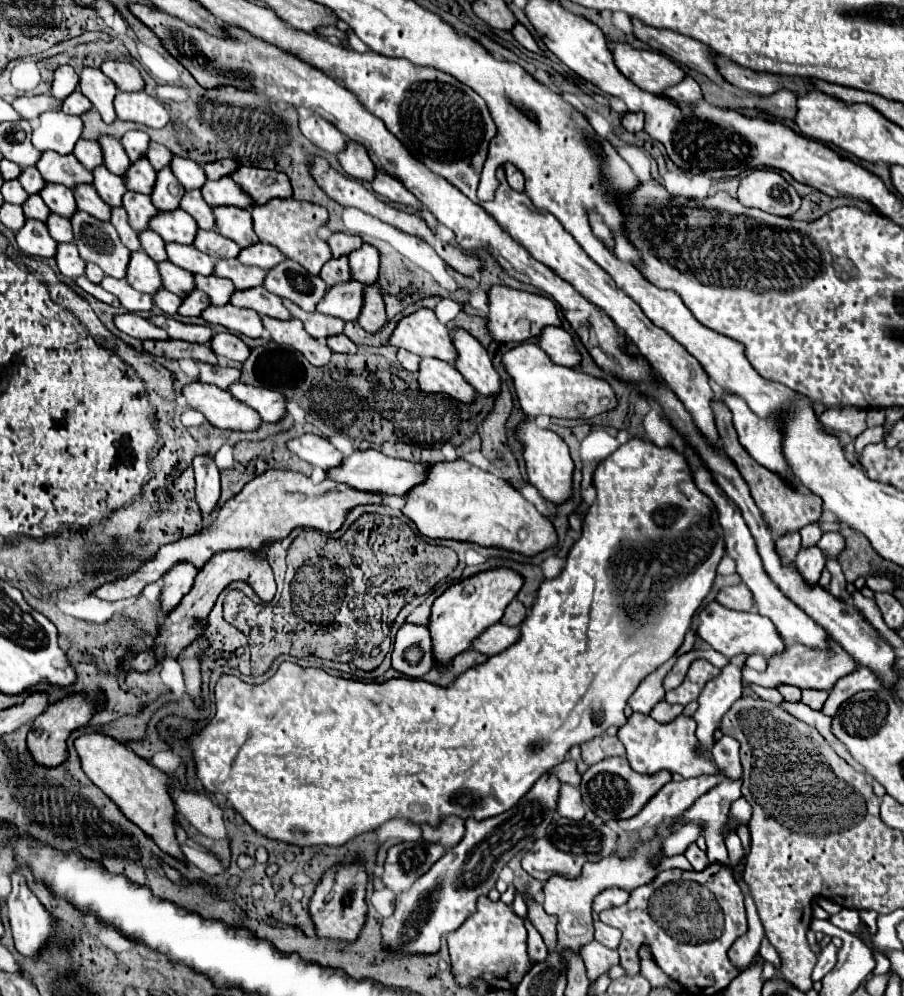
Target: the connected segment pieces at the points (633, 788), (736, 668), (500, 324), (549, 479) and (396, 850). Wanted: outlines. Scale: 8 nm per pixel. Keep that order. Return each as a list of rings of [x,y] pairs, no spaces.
[[[606,758],[588,770],[582,772],[580,792],[584,804],[602,820],[626,820],[636,816],[646,802],[658,794],[658,790],[672,780],[672,774],[668,770],[660,770],[656,774],[638,774],[630,768],[626,758]]]
[[[746,654],[730,658],[722,672],[714,680],[710,680],[698,696],[700,708],[696,710],[694,720],[698,724],[696,736],[702,750],[710,750],[714,746],[714,732],[720,718],[742,696],[742,668],[746,658]]]
[[[492,286],[488,292],[488,304],[488,330],[498,342],[526,342],[538,338],[546,326],[562,326],[554,302],[540,294],[512,290],[508,286]]]
[[[532,418],[520,424],[518,428],[518,438],[524,444],[524,460],[526,460],[526,470],[528,470],[528,482],[540,492],[540,496],[552,504],[564,504],[566,500],[572,498],[572,472],[574,464],[568,454],[568,446],[560,436],[556,436],[550,430],[544,430],[536,426]]]
[[[426,840],[402,842],[392,846],[384,864],[384,884],[396,894],[404,888],[410,888],[410,884],[414,884],[418,876],[426,874],[446,854],[446,850],[448,848],[440,844],[430,844]]]

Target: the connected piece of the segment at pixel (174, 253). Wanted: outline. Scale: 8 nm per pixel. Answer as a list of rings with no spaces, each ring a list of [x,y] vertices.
[[[168,244],[166,252],[168,252],[168,258],[172,264],[176,264],[192,274],[202,274],[202,276],[214,274],[216,260],[210,260],[210,256],[206,256],[204,252],[198,252],[198,248],[194,248],[194,246]]]

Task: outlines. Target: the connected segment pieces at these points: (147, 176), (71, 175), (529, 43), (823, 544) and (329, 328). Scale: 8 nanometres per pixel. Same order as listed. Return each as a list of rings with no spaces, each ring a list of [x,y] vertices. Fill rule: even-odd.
[[[138,160],[138,164],[130,166],[130,172],[126,174],[126,188],[140,194],[152,194],[152,188],[156,184],[156,170],[148,160]]]
[[[44,152],[36,168],[42,172],[42,178],[50,184],[62,184],[66,188],[76,188],[80,184],[92,184],[94,176],[90,170],[82,168],[74,154],[58,156],[56,152]]]
[[[516,24],[514,26],[514,30],[512,30],[512,36],[526,48],[526,50],[530,50],[530,52],[536,52],[536,54],[540,54],[540,56],[544,56],[544,52],[538,48],[538,44],[536,44],[536,40],[532,38],[532,34],[522,26],[522,24]]]
[[[828,532],[822,534],[822,540],[818,542],[818,548],[826,558],[838,558],[844,550],[844,536],[840,532]]]
[[[284,300],[284,306],[290,310],[292,318],[298,318],[304,324],[306,332],[316,340],[326,340],[330,336],[344,332],[344,320],[334,320],[332,316],[322,316],[318,312],[314,312],[314,316],[310,316],[296,304],[290,304],[290,300]]]

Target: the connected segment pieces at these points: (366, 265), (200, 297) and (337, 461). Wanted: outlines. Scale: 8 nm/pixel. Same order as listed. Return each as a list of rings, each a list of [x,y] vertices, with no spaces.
[[[362,244],[358,252],[350,254],[350,280],[362,284],[374,284],[378,280],[378,252],[370,244]]]
[[[194,290],[194,292],[190,292],[190,296],[184,298],[180,314],[182,316],[200,316],[202,310],[206,310],[208,306],[210,306],[210,298],[204,292]]]
[[[304,434],[302,438],[288,442],[288,448],[312,466],[322,468],[324,472],[338,468],[344,462],[344,454],[336,446],[314,434]]]

